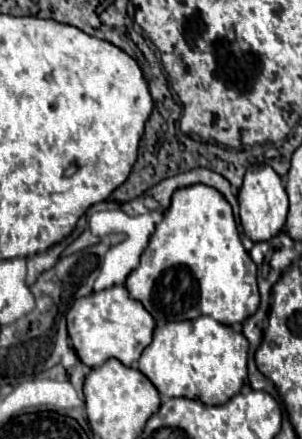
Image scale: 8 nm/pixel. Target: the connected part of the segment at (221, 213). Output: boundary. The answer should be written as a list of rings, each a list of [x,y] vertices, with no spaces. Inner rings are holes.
[[[203,183],[181,187],[173,193],[169,209],[157,223],[155,233],[151,235],[149,245],[141,255],[139,267],[129,273],[125,285],[129,289],[129,295],[141,301],[143,307],[155,317],[157,325],[163,325],[167,321],[195,319],[199,317],[199,311],[201,315],[209,315],[223,325],[233,325],[251,317],[251,313],[255,313],[259,307],[257,265],[251,261],[239,239],[233,209],[223,193]]]

